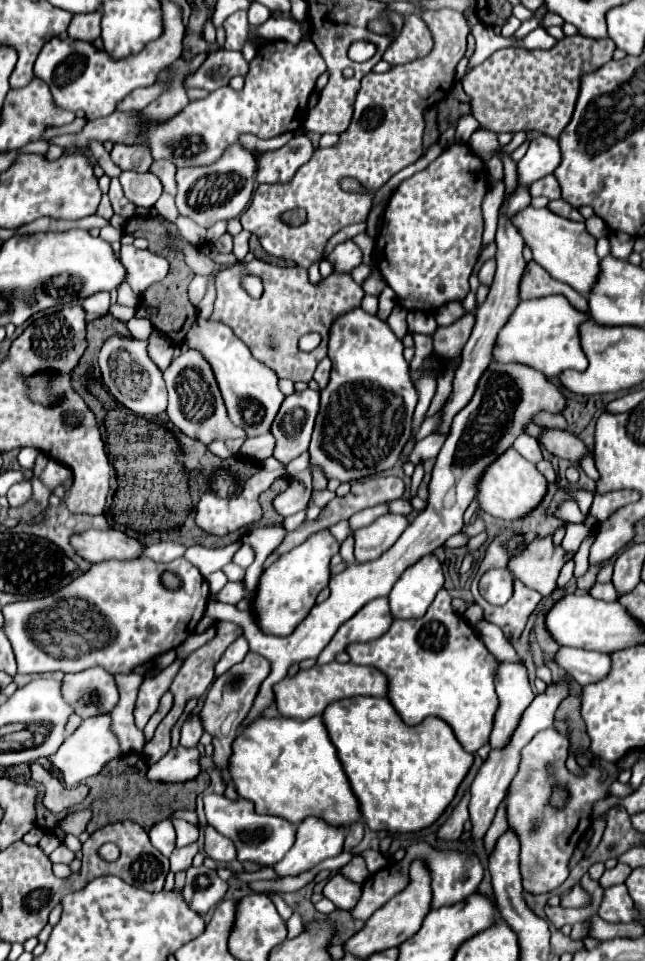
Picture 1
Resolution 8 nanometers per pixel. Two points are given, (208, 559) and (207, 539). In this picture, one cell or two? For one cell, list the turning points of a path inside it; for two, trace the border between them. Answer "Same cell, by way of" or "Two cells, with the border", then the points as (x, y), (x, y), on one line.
Two cells, with the border (187, 547), (202, 545), (212, 549), (229, 546), (230, 544), (233, 544), (235, 541), (237, 541)

